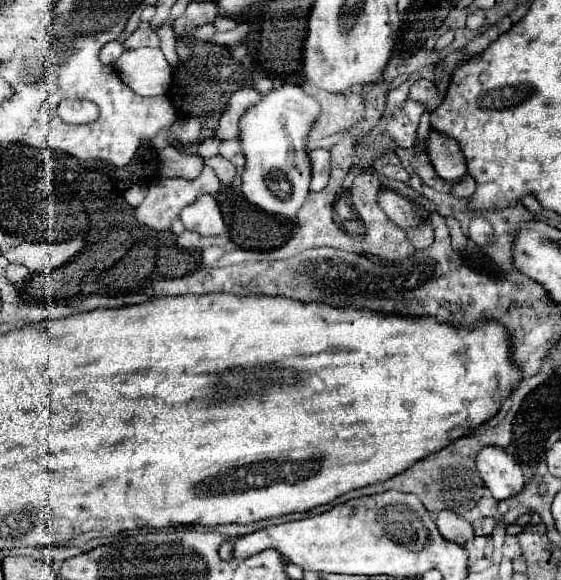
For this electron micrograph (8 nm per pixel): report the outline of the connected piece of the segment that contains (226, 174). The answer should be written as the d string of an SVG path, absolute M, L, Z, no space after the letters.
M220 155L210 157L210 159L204 159L204 165L206 165L206 167L210 167L210 169L214 169L214 173L222 179L222 183L230 183L230 181L234 179L234 175L236 175L234 165L232 165L230 161L222 159Z

